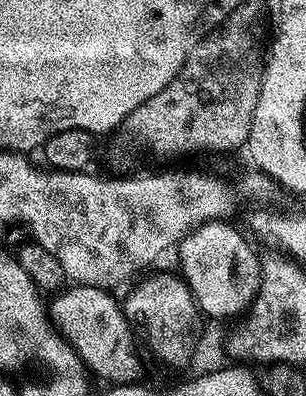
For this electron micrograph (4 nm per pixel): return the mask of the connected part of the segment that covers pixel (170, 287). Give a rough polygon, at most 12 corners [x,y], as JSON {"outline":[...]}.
{"outline":[[139,278],[127,319],[172,367],[194,355],[204,316],[186,280]]}

